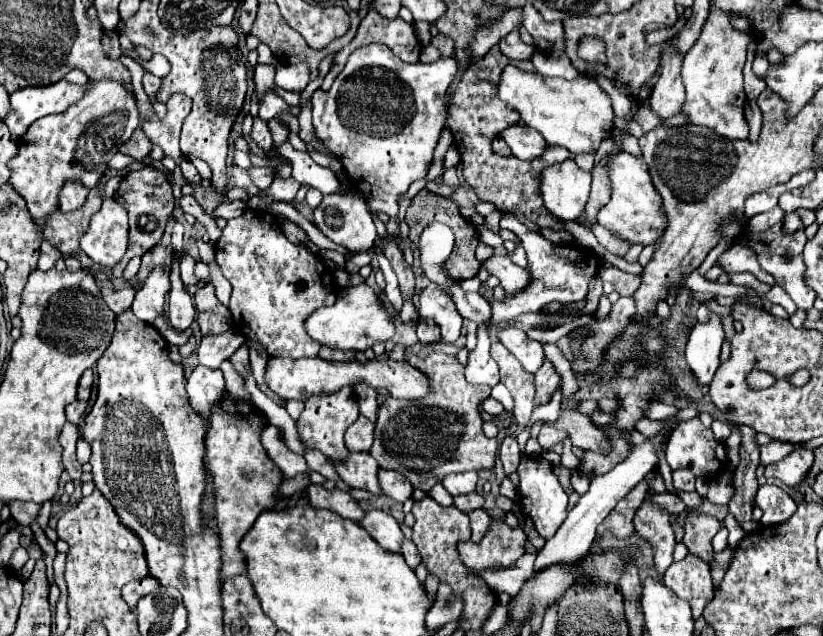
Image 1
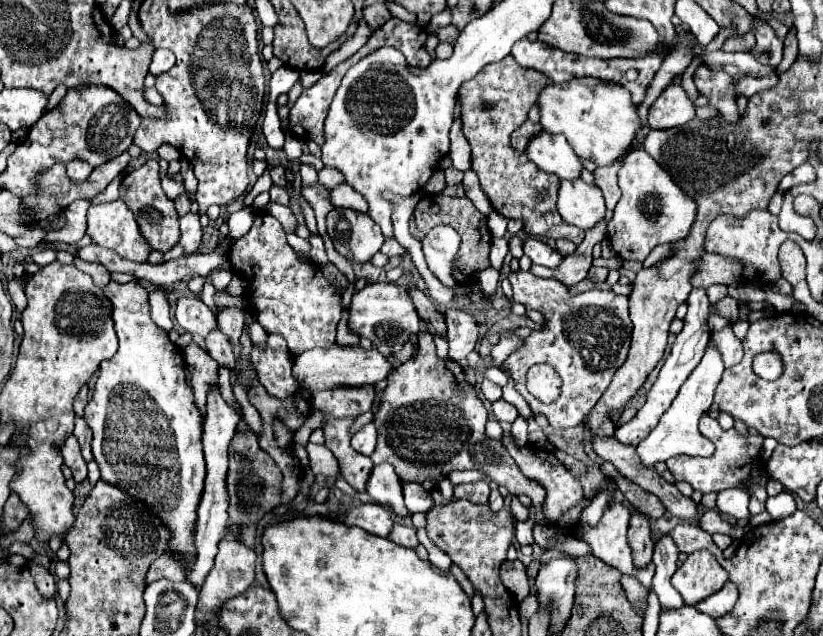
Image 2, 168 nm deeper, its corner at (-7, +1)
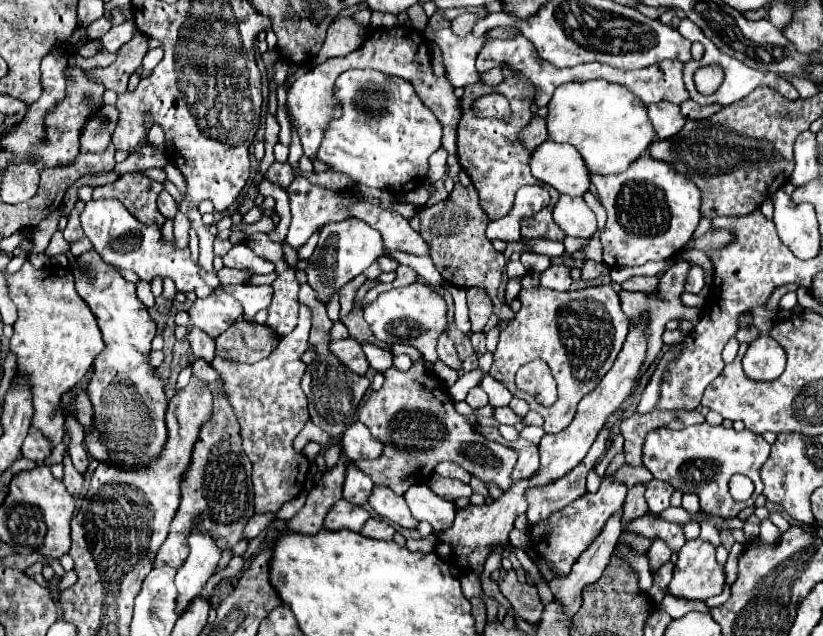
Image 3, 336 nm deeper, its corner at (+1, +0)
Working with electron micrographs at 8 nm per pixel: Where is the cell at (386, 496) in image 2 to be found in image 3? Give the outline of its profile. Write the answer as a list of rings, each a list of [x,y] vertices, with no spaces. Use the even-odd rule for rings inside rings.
[[[376,486],[374,492],[370,494],[368,504],[378,516],[382,516],[384,520],[388,520],[392,524],[398,524],[408,530],[414,530],[418,526],[418,520],[414,520],[414,516],[410,516],[406,500],[400,498],[398,494],[394,494],[386,486]]]

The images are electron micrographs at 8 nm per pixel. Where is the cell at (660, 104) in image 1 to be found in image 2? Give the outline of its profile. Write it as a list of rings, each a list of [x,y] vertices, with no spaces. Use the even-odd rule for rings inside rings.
[[[670,85],[650,107],[648,123],[652,129],[680,127],[694,119],[694,105],[682,85]]]

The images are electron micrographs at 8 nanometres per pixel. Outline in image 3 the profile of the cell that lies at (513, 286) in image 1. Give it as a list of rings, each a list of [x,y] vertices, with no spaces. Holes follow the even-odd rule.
[[[590,286],[584,290],[576,290],[576,292],[556,292],[556,290],[548,290],[548,288],[530,288],[530,290],[522,290],[520,292],[520,302],[522,308],[516,314],[516,318],[500,332],[500,342],[498,348],[494,352],[494,362],[490,368],[490,376],[496,378],[498,382],[506,384],[506,388],[516,396],[516,398],[524,398],[532,410],[536,410],[538,414],[542,414],[544,418],[544,432],[560,432],[564,430],[572,416],[576,414],[576,406],[578,402],[590,394],[598,382],[604,378],[604,374],[612,368],[618,352],[622,350],[622,344],[626,340],[626,332],[628,332],[628,318],[622,314],[620,308],[620,298],[618,294],[612,290],[612,286]],[[532,360],[544,360],[550,370],[552,376],[556,378],[558,384],[558,400],[552,406],[540,406],[530,394],[516,390],[514,384],[514,374],[518,372],[518,368],[522,364],[528,364]]]

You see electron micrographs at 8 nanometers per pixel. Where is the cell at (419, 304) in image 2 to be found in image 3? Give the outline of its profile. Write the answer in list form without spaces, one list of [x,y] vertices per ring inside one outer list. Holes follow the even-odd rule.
[[[446,334],[440,336],[440,340],[438,340],[438,356],[448,368],[452,368],[452,370],[460,370],[462,368],[462,360],[456,354],[454,342]]]

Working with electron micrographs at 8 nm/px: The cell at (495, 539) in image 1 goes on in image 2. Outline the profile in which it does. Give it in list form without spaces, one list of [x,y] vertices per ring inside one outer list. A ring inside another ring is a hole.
[[[518,559],[502,563],[500,579],[504,587],[516,597],[516,601],[522,601],[524,597],[528,597],[530,587],[528,587],[528,577],[526,577],[526,567]]]

